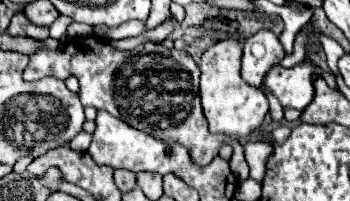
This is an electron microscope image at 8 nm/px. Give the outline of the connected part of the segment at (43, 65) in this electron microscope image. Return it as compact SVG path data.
M83 36L71 38L57 52L33 54L29 66L23 72L23 78L39 80L43 76L57 76L63 80L71 74L75 74L79 80L79 98L83 106L105 110L157 140L173 140L183 144L189 150L193 164L197 166L207 166L213 158L219 156L223 144L231 144L231 172L240 182L249 176L243 146L235 138L227 138L225 134L211 134L207 130L207 120L201 110L199 90L195 86L185 88L187 84L199 84L199 66L187 52L175 48L167 50L161 44L153 42L137 46L129 52L119 52L99 38Z

